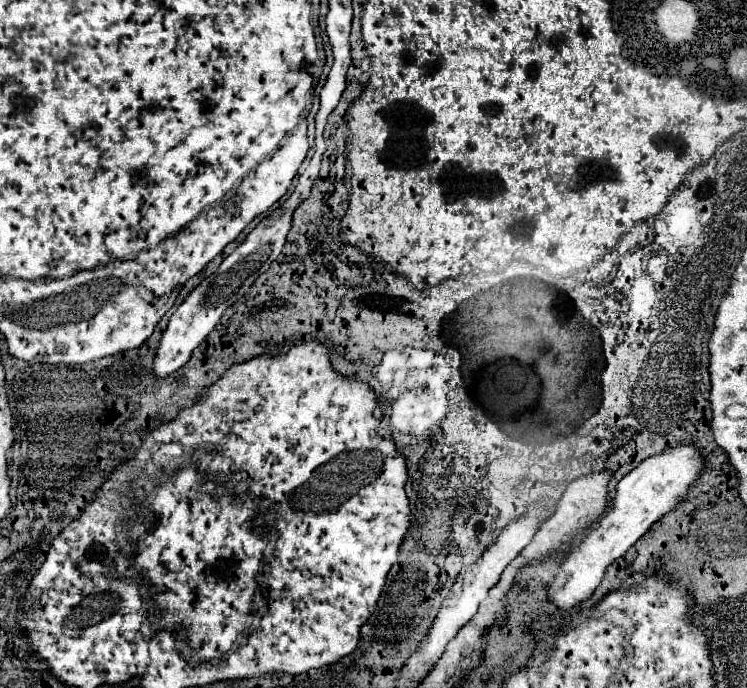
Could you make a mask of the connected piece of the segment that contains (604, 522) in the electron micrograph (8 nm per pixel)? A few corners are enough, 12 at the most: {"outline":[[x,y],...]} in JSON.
{"outline":[[692,440],[642,460],[548,584],[566,610],[684,502],[706,460]]}

